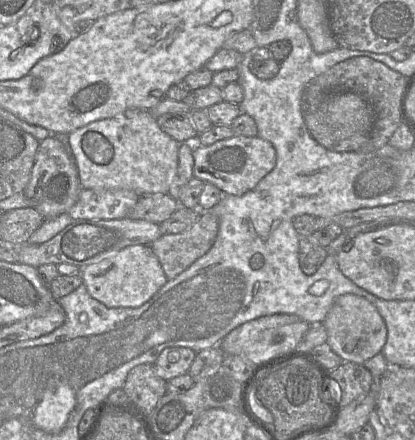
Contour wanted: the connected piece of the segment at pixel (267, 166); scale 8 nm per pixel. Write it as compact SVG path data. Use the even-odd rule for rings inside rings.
M232 136L208 146L193 144L193 176L218 187L224 195L241 196L255 186L276 165L276 150L267 140L256 137Z

